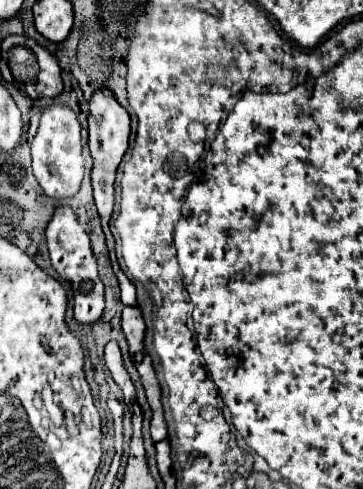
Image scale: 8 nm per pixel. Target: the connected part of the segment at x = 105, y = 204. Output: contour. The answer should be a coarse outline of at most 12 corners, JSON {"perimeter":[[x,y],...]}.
{"perimeter":[[111,90],[89,100],[93,198],[105,234],[129,114]]}

